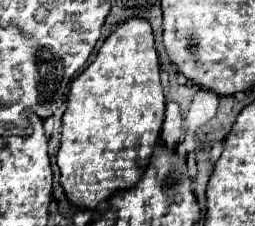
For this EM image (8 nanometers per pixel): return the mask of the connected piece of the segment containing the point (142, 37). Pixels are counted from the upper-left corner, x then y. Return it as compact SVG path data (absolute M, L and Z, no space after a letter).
M131 16L121 22L115 32L107 36L99 48L95 62L89 64L77 78L73 78L67 94L67 110L61 126L61 146L57 152L57 166L61 170L61 186L71 204L95 210L97 204L111 198L115 190L131 188L147 166L147 160L159 140L165 114L165 96L159 78L159 60L155 52L153 30L147 18Z

